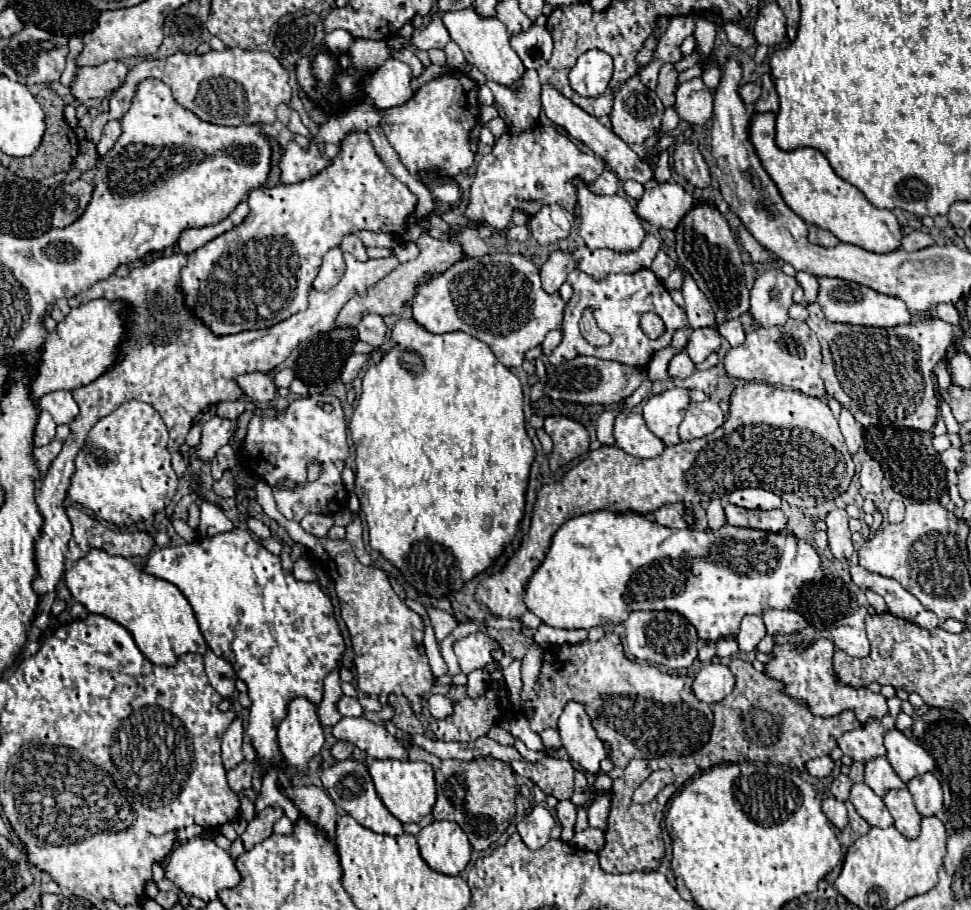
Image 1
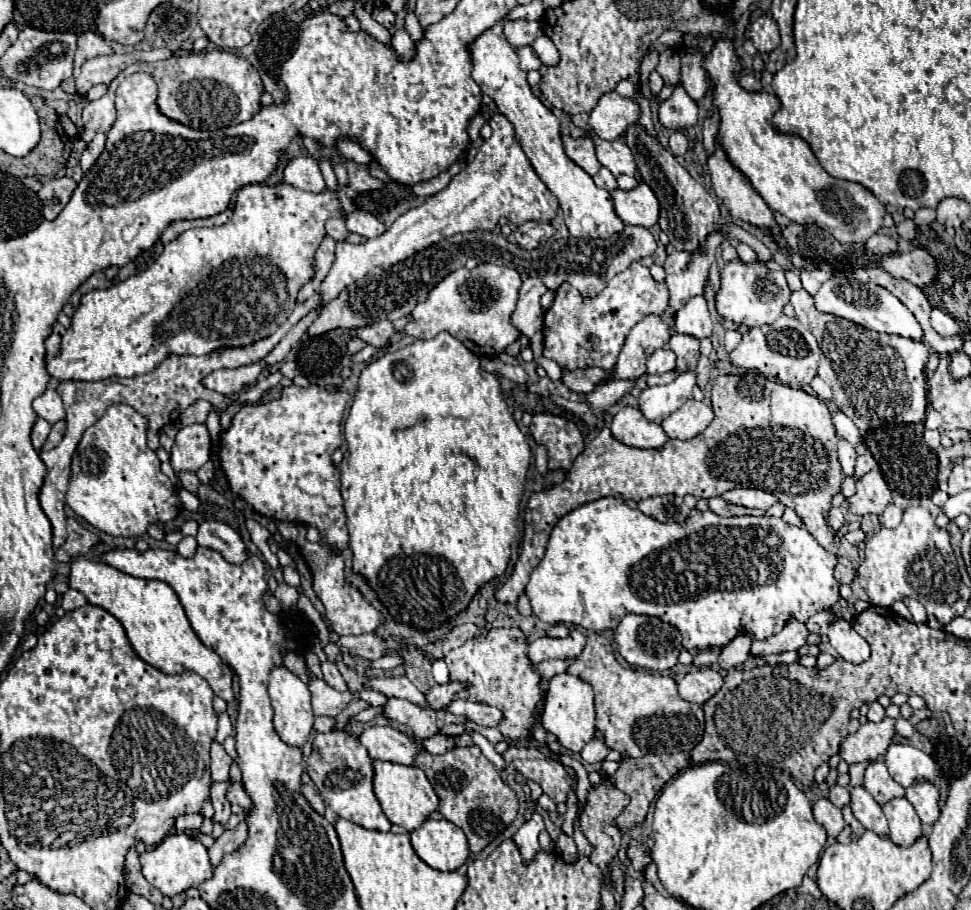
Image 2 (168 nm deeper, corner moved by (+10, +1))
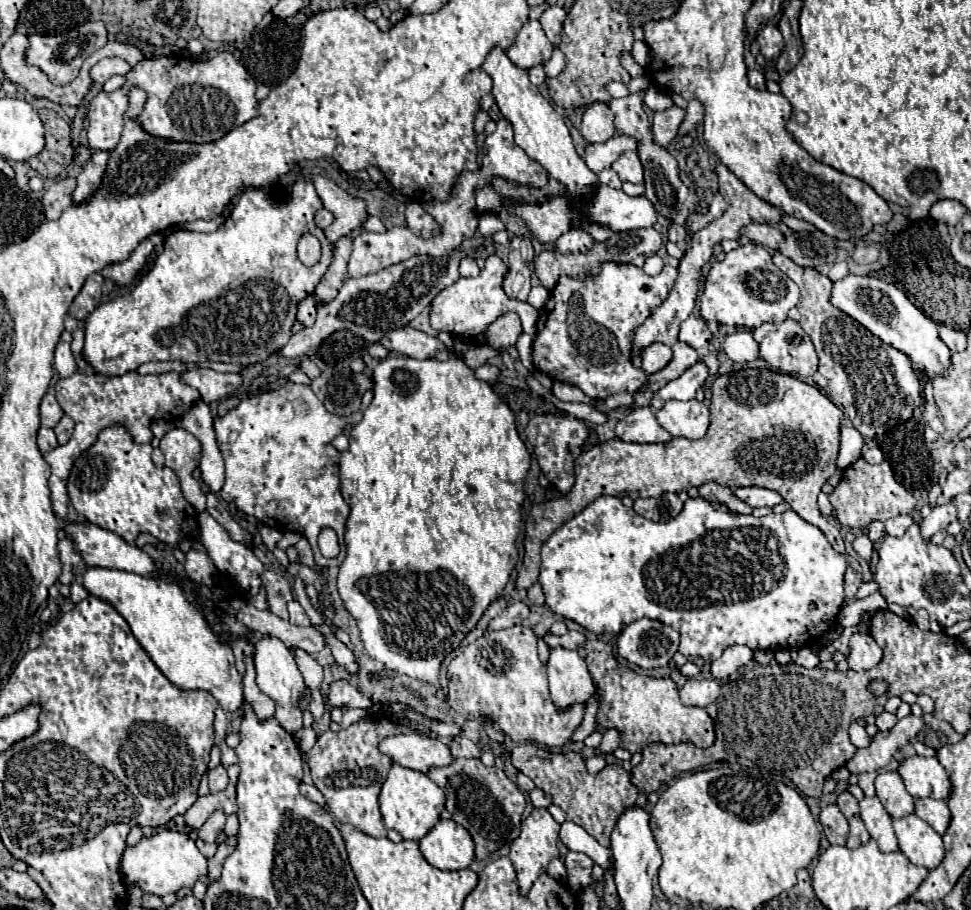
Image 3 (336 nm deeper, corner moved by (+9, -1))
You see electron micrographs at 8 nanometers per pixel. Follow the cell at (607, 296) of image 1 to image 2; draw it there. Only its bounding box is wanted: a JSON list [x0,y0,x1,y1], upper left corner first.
[543,262,667,370]

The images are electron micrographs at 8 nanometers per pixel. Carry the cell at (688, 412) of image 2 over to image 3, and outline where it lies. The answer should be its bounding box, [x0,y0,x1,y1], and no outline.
[656,400,710,440]

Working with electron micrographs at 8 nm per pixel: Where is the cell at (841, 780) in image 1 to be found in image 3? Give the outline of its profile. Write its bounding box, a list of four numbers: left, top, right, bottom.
[836,792,860,818]

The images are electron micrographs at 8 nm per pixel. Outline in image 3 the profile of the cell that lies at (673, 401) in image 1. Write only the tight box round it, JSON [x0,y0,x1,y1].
[650,362,708,410]

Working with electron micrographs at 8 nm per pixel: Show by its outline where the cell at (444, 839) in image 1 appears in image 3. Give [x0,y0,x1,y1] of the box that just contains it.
[418,820,474,870]

